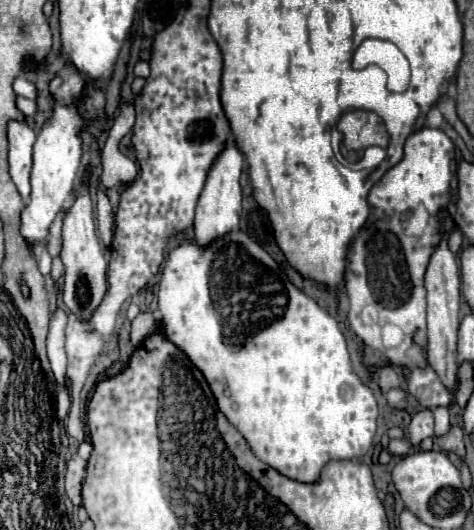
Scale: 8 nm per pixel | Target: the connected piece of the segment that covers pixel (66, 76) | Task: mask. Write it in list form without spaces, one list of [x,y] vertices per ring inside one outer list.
[[[70,65],[62,67],[56,73],[54,81],[50,83],[50,93],[56,101],[54,113],[52,113],[50,121],[46,121],[46,125],[38,133],[38,139],[34,145],[34,163],[32,163],[32,175],[30,175],[32,193],[22,211],[22,223],[20,223],[20,235],[30,249],[46,245],[50,225],[54,223],[56,215],[64,209],[64,203],[68,203],[76,173],[80,169],[82,143],[80,143],[78,131],[82,125],[82,119],[76,113],[76,107],[72,101],[82,93],[82,89],[84,89],[84,79]]]

